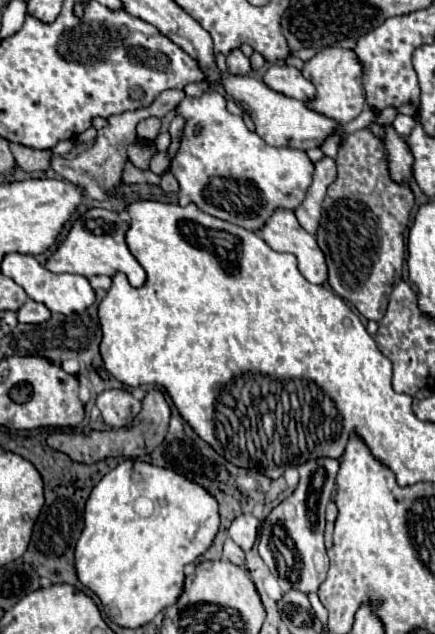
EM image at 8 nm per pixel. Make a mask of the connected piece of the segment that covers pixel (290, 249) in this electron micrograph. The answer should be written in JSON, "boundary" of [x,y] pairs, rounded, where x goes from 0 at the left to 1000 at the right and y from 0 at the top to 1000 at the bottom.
{"boundary":[[[630,330],[621,349],[593,364],[602,377],[644,399],[676,399],[685,405],[690,431],[726,450],[749,446],[749,412],[726,377],[703,368],[671,330]]]}

